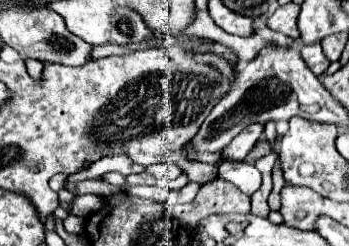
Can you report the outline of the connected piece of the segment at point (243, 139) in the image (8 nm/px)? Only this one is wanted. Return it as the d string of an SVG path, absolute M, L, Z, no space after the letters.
M251 123L249 127L245 127L227 149L223 149L223 159L229 161L243 161L245 155L253 149L253 145L259 141L263 133L263 125L261 123Z

